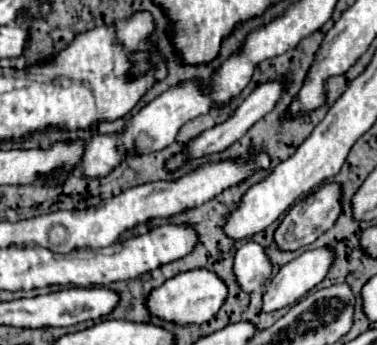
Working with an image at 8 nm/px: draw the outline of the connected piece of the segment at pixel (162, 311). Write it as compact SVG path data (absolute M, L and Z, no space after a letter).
M188 270L184 274L166 280L160 288L152 290L152 294L148 296L148 308L152 314L168 322L176 322L180 326L202 324L208 322L220 310L226 298L228 298L228 286L220 276L212 274L210 270Z

